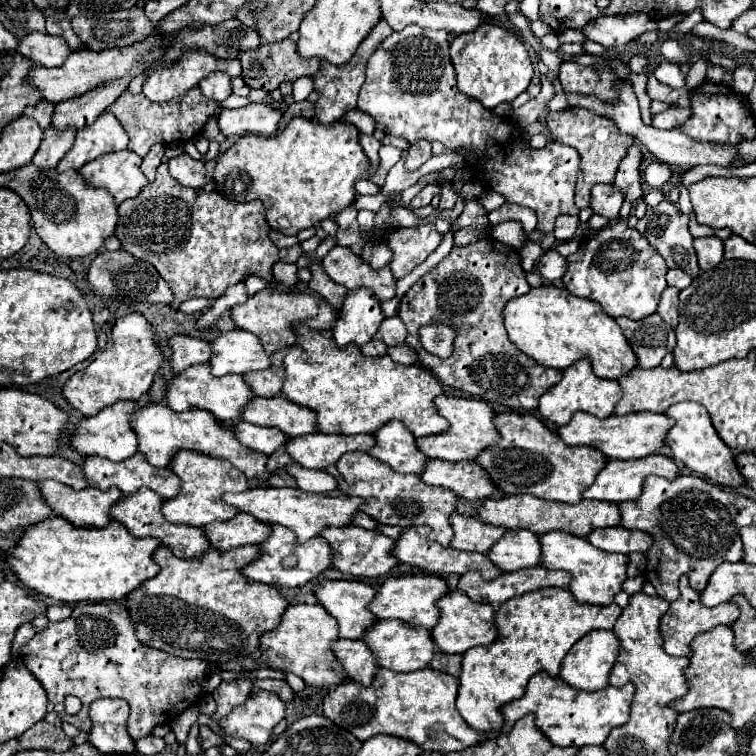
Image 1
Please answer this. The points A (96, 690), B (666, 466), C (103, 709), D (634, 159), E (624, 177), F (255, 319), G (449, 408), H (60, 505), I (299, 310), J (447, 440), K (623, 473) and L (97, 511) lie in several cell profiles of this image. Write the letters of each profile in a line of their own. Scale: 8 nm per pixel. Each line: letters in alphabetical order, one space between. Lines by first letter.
A
B K
C
D E
F I
G J
H L

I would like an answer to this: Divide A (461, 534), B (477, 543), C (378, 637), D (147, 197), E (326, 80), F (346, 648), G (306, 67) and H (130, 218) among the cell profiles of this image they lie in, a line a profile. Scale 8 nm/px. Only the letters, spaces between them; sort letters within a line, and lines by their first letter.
A B
C
D H
E
F
G

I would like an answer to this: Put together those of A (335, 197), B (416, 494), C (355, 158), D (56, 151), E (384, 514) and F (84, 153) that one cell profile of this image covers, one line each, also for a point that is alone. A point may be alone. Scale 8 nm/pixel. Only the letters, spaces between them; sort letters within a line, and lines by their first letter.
A C
B E
D
F

